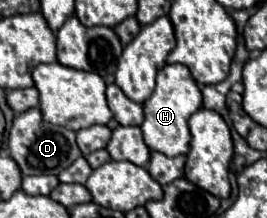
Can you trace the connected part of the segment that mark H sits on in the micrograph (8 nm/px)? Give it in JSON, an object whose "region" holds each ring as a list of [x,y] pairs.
{"region":[[[166,65],[156,75],[156,89],[150,99],[144,101],[144,123],[142,133],[144,141],[152,151],[166,153],[168,157],[188,153],[190,149],[190,129],[188,119],[202,107],[202,93],[188,71],[186,65]]]}

